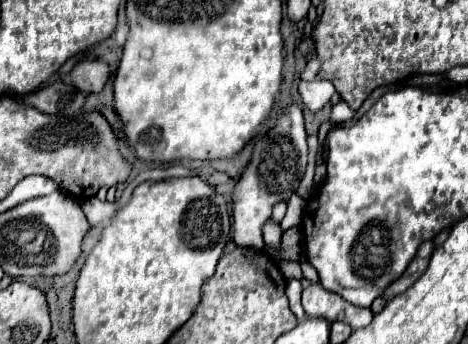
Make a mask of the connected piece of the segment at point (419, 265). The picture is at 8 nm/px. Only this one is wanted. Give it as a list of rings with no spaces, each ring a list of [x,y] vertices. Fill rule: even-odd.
[[[424,242],[424,244],[418,248],[418,252],[416,252],[416,256],[412,258],[412,262],[408,264],[406,272],[404,272],[396,282],[392,282],[390,288],[386,288],[384,296],[386,296],[386,298],[394,298],[394,296],[406,292],[406,288],[410,288],[410,286],[422,276],[422,272],[428,268],[432,250],[434,250],[434,244],[432,244],[432,242]]]

